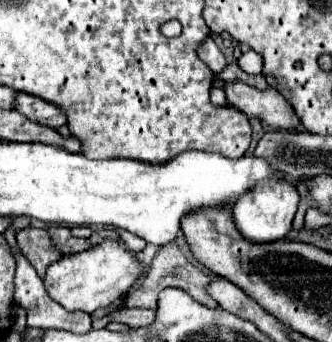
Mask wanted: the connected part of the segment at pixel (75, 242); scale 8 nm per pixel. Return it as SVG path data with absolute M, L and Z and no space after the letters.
M52 225L48 227L48 233L52 237L52 243L56 245L56 249L60 253L78 253L84 249L90 249L92 243L88 239L78 239L70 233L70 227L62 227L62 225Z

